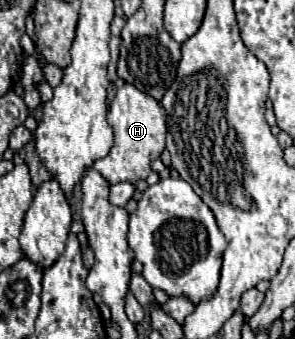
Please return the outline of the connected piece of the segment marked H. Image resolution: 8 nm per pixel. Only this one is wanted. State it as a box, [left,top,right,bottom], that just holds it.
[91,84,167,184]

